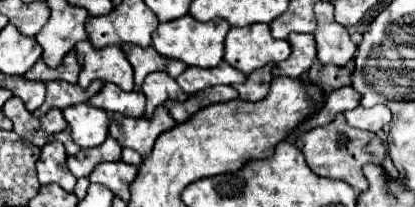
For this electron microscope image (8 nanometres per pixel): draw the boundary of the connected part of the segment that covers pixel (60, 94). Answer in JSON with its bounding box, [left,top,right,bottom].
[34,81,102,117]

